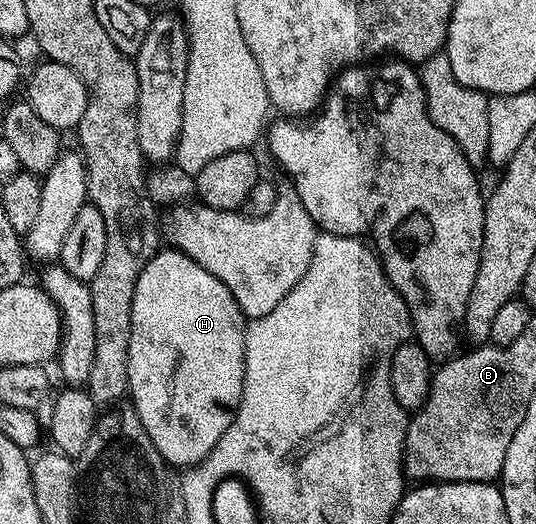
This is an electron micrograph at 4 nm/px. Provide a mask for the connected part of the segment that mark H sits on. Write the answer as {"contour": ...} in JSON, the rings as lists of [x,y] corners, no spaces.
{"contour":[[[158,251],[157,255],[152,256],[147,262],[143,274],[139,274],[139,282],[135,286],[135,298],[131,302],[131,342],[129,343],[129,361],[127,362],[127,374],[129,375],[127,396],[143,422],[143,430],[147,430],[151,442],[155,442],[161,459],[166,465],[185,464],[184,466],[191,466],[195,464],[215,446],[215,442],[219,442],[219,438],[223,436],[227,426],[231,426],[243,394],[246,327],[247,318],[241,313],[241,307],[235,302],[231,290],[227,290],[227,286],[223,282],[219,282],[219,278],[215,278],[215,274],[207,274],[207,270],[203,270],[203,266],[199,266],[194,260],[182,255],[179,251]]]}

